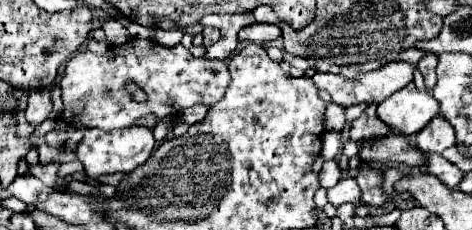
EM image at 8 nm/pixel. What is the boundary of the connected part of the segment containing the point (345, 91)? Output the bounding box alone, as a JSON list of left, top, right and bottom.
[312,61,416,107]

